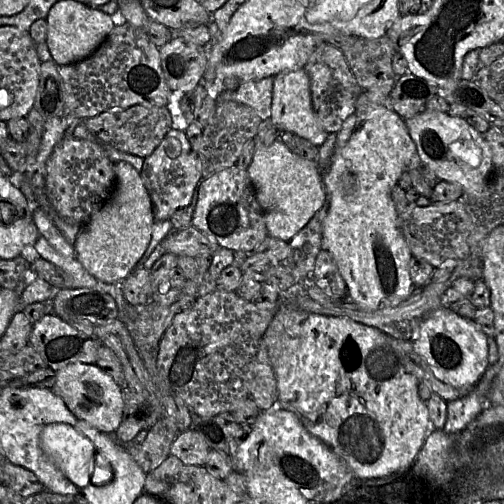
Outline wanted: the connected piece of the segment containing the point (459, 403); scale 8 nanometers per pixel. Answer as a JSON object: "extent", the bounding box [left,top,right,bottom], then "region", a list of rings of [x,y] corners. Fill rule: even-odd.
{"extent":[439,388,486,434],"region":[[[475,388],[466,396],[447,402],[447,419],[439,431],[458,434],[477,418],[486,405],[484,395],[477,394]]]}

